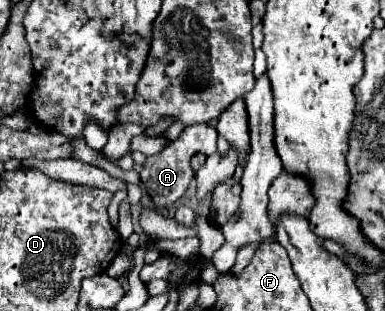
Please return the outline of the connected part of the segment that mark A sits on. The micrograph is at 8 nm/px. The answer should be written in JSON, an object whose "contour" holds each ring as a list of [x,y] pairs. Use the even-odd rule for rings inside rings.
{"contour":[[[198,123],[198,125],[186,127],[182,131],[182,135],[176,141],[170,141],[168,147],[160,155],[146,159],[146,165],[140,169],[140,181],[144,183],[146,191],[152,195],[156,205],[166,207],[184,195],[190,181],[194,179],[194,171],[190,167],[192,155],[196,155],[196,153],[212,155],[216,151],[216,141],[218,141],[218,131],[214,127],[210,127],[208,123]]]}

